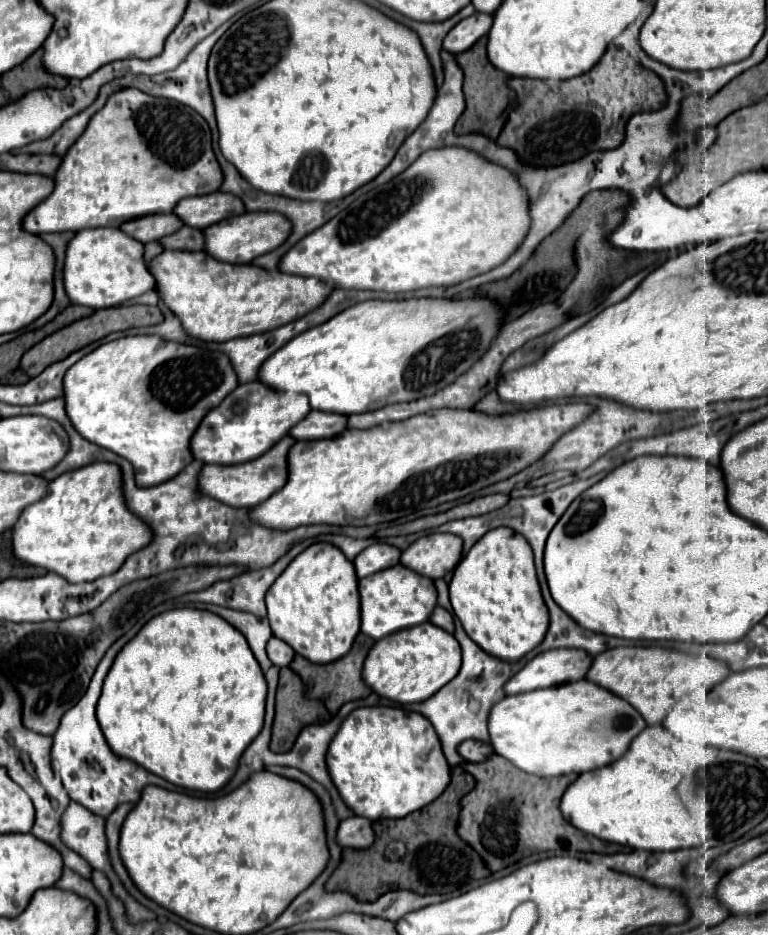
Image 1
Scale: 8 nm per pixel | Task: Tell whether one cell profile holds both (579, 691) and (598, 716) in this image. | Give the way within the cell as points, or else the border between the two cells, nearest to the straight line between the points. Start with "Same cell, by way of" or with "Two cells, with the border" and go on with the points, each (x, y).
Same cell, by way of (584, 705)

